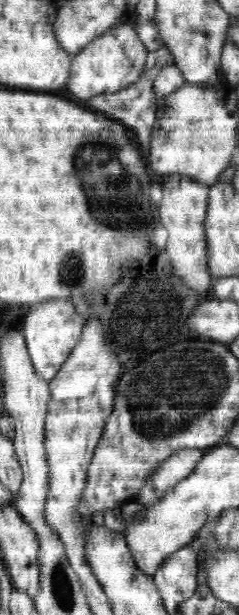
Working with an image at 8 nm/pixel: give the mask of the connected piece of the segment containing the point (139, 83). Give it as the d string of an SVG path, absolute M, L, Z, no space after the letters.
M164 45L156 51L149 52L146 59L146 67L144 67L144 73L139 75L139 78L131 83L129 86L123 87L121 90L115 91L111 94L98 94L88 99L86 105L96 109L96 112L102 112L110 118L114 118L122 124L126 124L126 128L134 133L134 139L138 139L140 143L140 151L144 154L144 159L148 161L150 151L150 141L152 141L152 129L154 129L155 115L157 113L157 97L154 94L153 83L156 76L162 71L162 67L166 65L175 64L174 58L170 50Z

